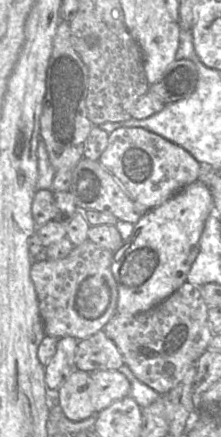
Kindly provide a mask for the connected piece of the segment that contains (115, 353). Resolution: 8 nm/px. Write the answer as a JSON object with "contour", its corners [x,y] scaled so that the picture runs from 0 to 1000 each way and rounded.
{"contour":[[[466,755],[353,780],[339,844],[416,854],[457,847],[538,847],[561,824],[525,787]]]}

